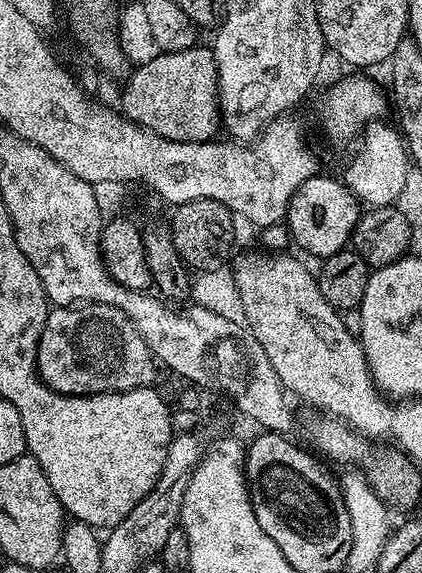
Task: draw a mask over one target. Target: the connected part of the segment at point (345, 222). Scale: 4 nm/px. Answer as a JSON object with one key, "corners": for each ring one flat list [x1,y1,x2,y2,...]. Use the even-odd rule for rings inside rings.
{"corners":[[317,173,293,193,287,206,287,230,291,232,294,246,316,255,319,261,328,259,333,253,344,250,351,242,351,234,361,214,361,204,348,187,338,178,330,179]]}

